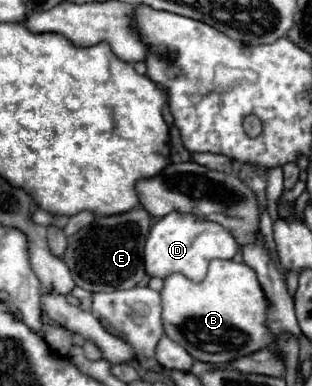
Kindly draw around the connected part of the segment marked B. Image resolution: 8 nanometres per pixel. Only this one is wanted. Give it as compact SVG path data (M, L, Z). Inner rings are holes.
M215 259L209 263L209 273L201 283L195 283L181 273L169 275L163 283L165 335L185 347L193 359L211 365L227 365L227 361L237 361L239 357L247 357L275 343L275 337L267 327L271 301L249 265Z

